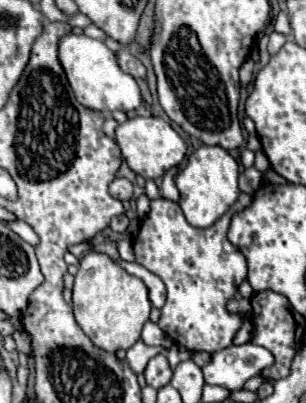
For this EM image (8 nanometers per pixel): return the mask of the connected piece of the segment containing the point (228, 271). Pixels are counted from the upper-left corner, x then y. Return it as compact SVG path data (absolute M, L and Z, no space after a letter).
M240 194L238 200L234 202L234 206L210 228L196 228L192 224L188 224L188 220L184 218L180 206L176 202L170 200L152 200L150 202L150 212L148 216L142 220L140 230L138 230L138 238L134 242L134 254L136 254L136 262L142 264L144 268L148 268L152 274L156 274L168 290L168 298L166 304L160 310L160 320L158 326L180 346L188 348L190 352L198 352L198 350L206 350L206 352L214 352L214 350L222 350L224 344L230 344L232 338L236 336L236 332L242 326L242 318L238 314L228 312L226 302L232 300L238 292L238 284L242 280L246 280L248 274L248 264L244 254L232 246L228 242L228 226L232 216L246 208L252 202L250 194Z

